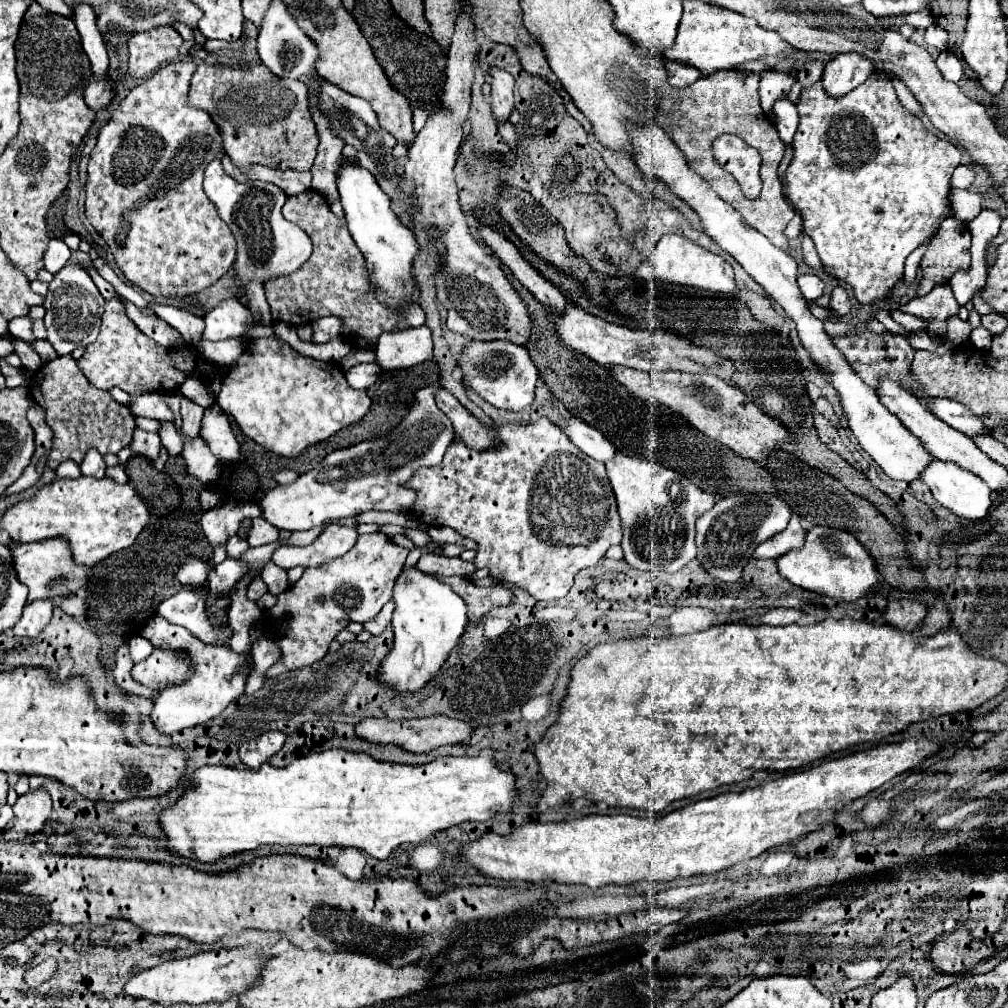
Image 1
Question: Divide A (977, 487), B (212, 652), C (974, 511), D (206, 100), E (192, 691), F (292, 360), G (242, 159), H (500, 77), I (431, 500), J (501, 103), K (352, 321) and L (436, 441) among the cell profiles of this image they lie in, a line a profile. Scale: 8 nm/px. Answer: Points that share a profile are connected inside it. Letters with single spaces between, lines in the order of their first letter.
A C
B E
D G
F
H J
I
K
L

